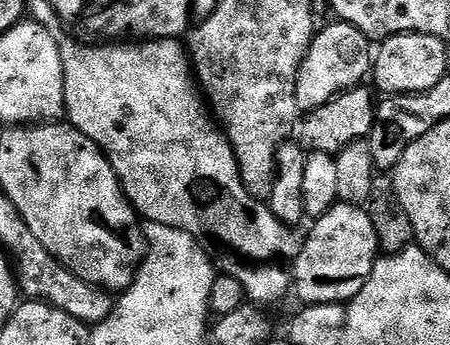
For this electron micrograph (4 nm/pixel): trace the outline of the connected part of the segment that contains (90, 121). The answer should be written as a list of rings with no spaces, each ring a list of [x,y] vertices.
[[[57,17],[51,18],[45,24],[48,33],[56,41],[60,49],[60,61],[64,65],[64,97],[66,98],[66,114],[71,127],[76,128],[80,133],[84,133],[109,159],[116,177],[122,182],[124,193],[130,199],[130,204],[143,220],[152,223],[163,223],[169,227],[180,229],[197,239],[199,243],[205,245],[219,260],[226,262],[225,274],[229,278],[242,283],[246,290],[246,297],[249,302],[255,305],[266,305],[262,303],[278,303],[292,291],[292,260],[300,250],[299,240],[294,240],[295,232],[286,224],[279,221],[270,212],[269,206],[263,200],[254,199],[248,189],[244,189],[242,174],[238,168],[238,162],[234,156],[234,147],[226,139],[225,134],[220,130],[219,124],[212,118],[211,112],[204,106],[204,96],[196,82],[192,60],[185,46],[181,47],[178,39],[147,39],[145,41],[106,41],[103,47],[93,47],[90,43],[81,43],[78,39],[73,39],[68,32],[62,31],[63,20]]]

